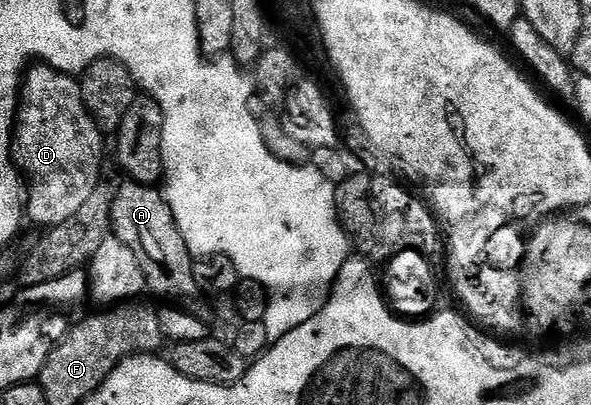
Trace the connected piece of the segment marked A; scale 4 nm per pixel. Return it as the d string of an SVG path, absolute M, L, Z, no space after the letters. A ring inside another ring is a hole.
M130 181L118 184L111 206L111 229L114 238L133 249L133 257L137 257L141 265L148 292L152 291L157 298L163 299L159 301L182 307L200 317L206 316L209 303L197 285L196 260L189 245L185 245L185 237L181 237L181 229L177 229L166 194L158 186Z

